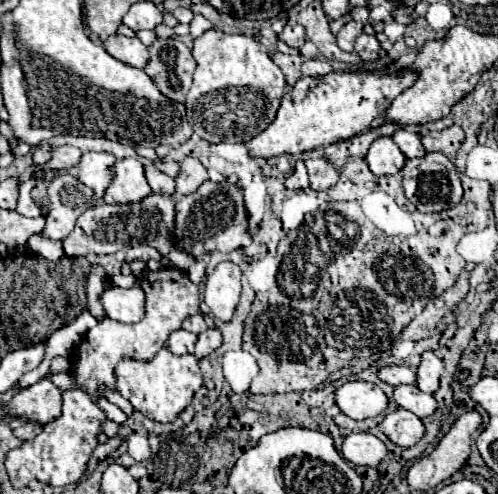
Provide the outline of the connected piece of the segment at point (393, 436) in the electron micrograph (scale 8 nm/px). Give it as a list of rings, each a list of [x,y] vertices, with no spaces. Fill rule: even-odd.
[[[398,408],[396,412],[388,414],[382,420],[380,428],[394,444],[398,444],[402,448],[412,448],[426,432],[422,420],[404,408]]]

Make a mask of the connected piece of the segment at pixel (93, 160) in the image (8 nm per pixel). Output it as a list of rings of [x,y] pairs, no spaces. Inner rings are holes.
[[[84,152],[80,164],[78,164],[78,180],[84,182],[88,188],[94,190],[92,204],[98,204],[102,200],[104,190],[110,186],[114,174],[112,174],[112,164],[116,158],[106,152]]]

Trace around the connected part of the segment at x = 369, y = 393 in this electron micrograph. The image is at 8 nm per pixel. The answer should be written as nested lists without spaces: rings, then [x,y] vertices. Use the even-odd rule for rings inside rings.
[[[356,380],[336,390],[336,404],[346,416],[366,420],[382,414],[388,408],[388,398],[376,384]]]

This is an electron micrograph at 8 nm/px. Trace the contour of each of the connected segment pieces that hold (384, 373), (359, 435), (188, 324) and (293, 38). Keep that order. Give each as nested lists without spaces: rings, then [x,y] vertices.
[[[386,366],[378,372],[378,378],[384,380],[390,386],[400,386],[400,384],[414,384],[416,374],[408,366]]]
[[[352,432],[350,436],[346,436],[344,444],[342,444],[342,454],[348,462],[356,464],[356,466],[378,466],[388,450],[384,446],[382,440],[378,440],[376,436],[368,434],[368,432]]]
[[[196,314],[196,316],[190,316],[182,322],[182,328],[188,330],[188,332],[194,332],[194,334],[202,334],[208,326],[204,322],[204,316],[202,314]]]
[[[286,24],[284,30],[278,34],[278,38],[282,42],[286,42],[288,46],[300,48],[306,42],[306,32],[304,32],[304,26],[300,26],[300,24]]]

